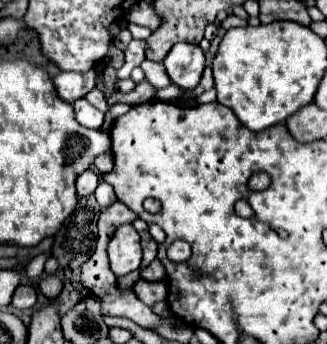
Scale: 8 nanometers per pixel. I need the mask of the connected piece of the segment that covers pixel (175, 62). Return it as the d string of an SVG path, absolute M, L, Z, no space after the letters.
M181 42L173 46L173 50L167 54L163 66L173 84L177 84L183 90L191 90L201 80L205 68L205 52L199 44Z

